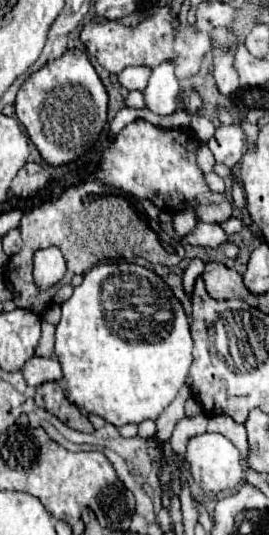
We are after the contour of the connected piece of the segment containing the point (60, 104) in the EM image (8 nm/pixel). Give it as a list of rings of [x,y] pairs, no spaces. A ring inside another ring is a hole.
[[[78,49],[66,51],[30,73],[16,95],[16,117],[48,165],[64,165],[88,151],[102,131],[104,123],[98,119],[106,119],[106,109],[106,89],[88,57]]]

